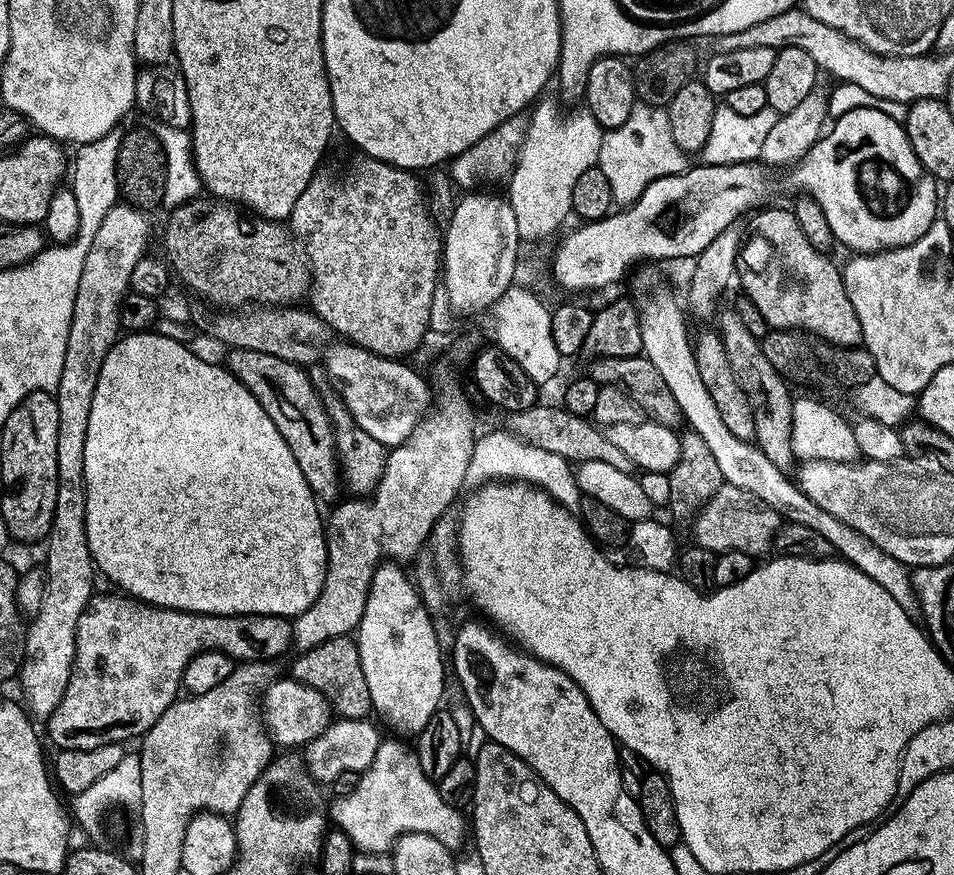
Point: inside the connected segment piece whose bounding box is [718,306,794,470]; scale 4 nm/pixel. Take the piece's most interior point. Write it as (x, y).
(771, 403)

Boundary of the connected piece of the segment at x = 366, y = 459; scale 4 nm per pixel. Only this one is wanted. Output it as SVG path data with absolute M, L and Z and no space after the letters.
M317 362L311 365L307 369L307 373L310 382L314 382L314 390L318 390L318 394L326 406L326 412L330 414L332 432L336 436L336 455L340 461L343 487L347 491L349 488L352 491L349 493L353 497L367 498L372 495L386 470L389 449L385 448L382 442L378 442L378 438L370 438L370 434L366 434L366 430L362 430L362 426L358 426L358 422L354 422L354 414L350 414L350 410L346 408L346 402L337 394L323 363Z

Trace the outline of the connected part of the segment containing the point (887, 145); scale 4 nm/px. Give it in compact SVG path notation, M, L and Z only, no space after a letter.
M879 106L859 108L835 117L832 129L821 135L811 149L791 169L792 180L801 193L813 196L830 222L830 230L856 254L883 252L913 244L938 219L938 184L918 162L904 133L903 123L890 114L882 114Z

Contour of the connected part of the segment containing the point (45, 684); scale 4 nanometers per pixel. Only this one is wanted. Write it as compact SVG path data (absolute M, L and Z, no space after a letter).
M127 202L116 203L110 214L102 218L102 226L98 226L98 234L90 242L82 278L78 278L66 358L62 358L62 378L58 378L54 393L58 402L58 506L54 508L54 522L46 541L47 580L41 608L26 628L24 663L18 673L28 699L27 711L33 717L55 717L59 713L62 698L74 680L82 610L86 610L94 595L92 579L98 576L98 569L86 542L86 426L90 426L90 405L94 403L102 362L106 362L106 354L110 354L122 332L120 310L132 286L130 274L134 274L134 266L149 251L148 216L145 209Z

